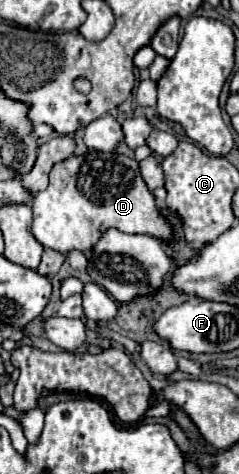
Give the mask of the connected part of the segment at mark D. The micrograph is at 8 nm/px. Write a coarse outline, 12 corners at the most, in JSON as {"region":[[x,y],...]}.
{"region":[[90,151],[34,195],[34,237],[90,251],[100,233],[168,239],[138,163]]}

